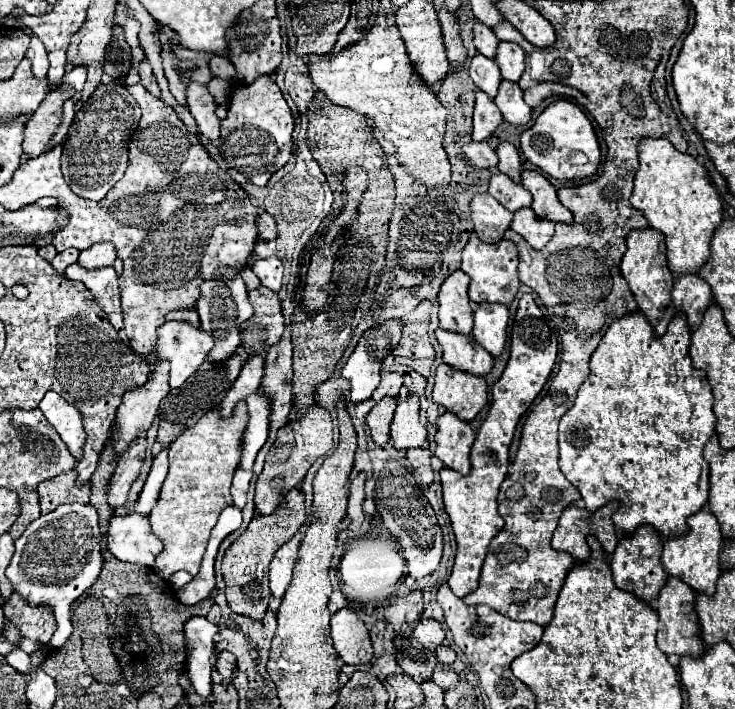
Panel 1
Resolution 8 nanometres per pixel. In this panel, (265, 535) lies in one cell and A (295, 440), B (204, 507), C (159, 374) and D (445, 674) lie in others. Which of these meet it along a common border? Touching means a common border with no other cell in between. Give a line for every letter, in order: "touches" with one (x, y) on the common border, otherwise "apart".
A: touches (280, 505)
B: apart
C: apart
D: apart

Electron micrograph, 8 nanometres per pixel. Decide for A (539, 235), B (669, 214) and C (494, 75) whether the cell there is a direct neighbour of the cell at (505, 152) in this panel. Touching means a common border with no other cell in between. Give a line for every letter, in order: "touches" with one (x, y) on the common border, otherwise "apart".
A: apart
B: apart
C: apart

